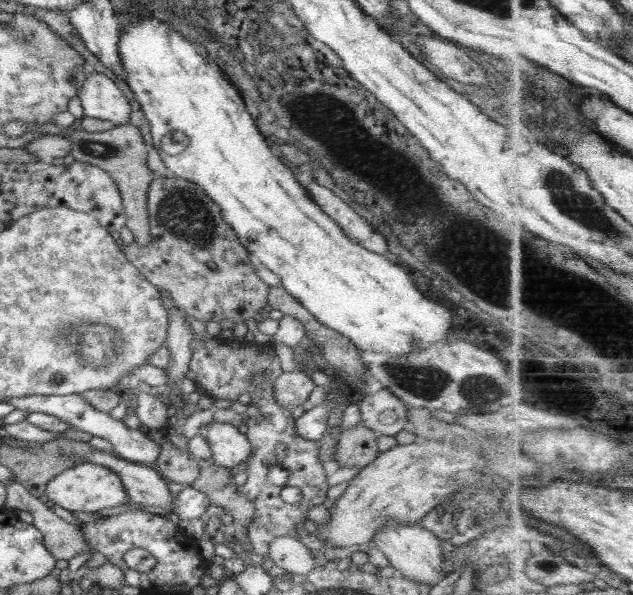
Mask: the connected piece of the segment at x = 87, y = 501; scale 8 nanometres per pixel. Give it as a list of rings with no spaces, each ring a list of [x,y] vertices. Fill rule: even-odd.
[[[89,462],[79,464],[73,468],[63,469],[61,474],[47,482],[46,494],[51,504],[59,505],[63,509],[73,512],[95,513],[104,508],[115,508],[130,502],[121,477],[109,467]]]

